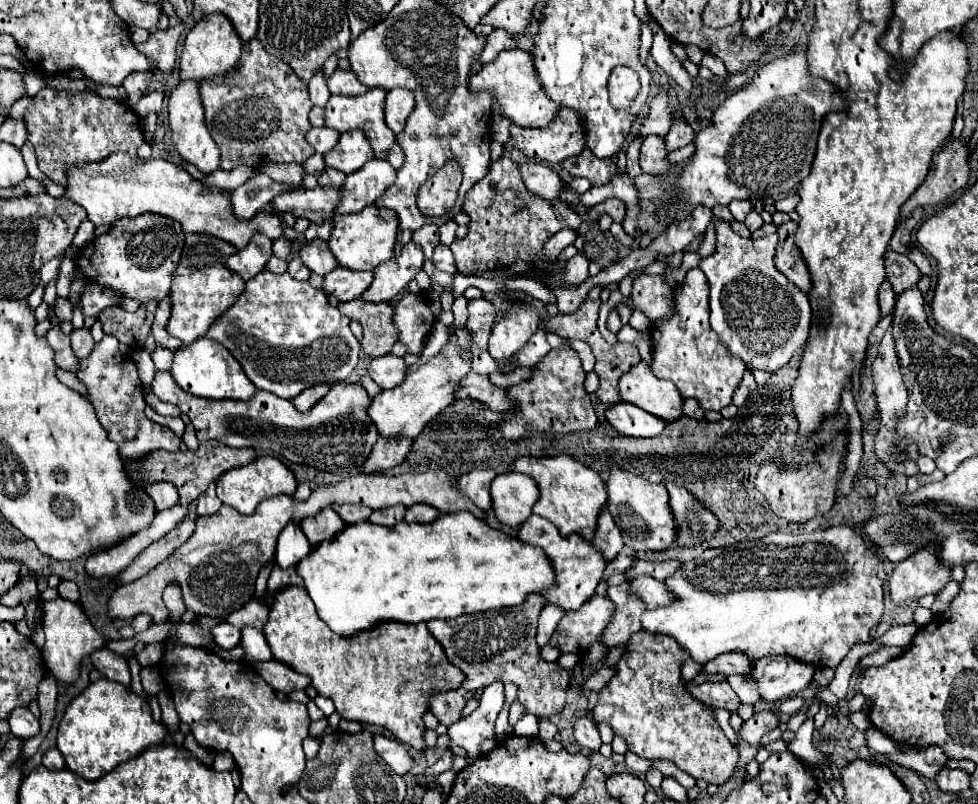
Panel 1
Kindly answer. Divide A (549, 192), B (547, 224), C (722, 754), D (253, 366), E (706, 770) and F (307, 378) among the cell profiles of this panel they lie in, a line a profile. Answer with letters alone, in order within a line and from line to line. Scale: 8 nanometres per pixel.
A
B
C E
D F

